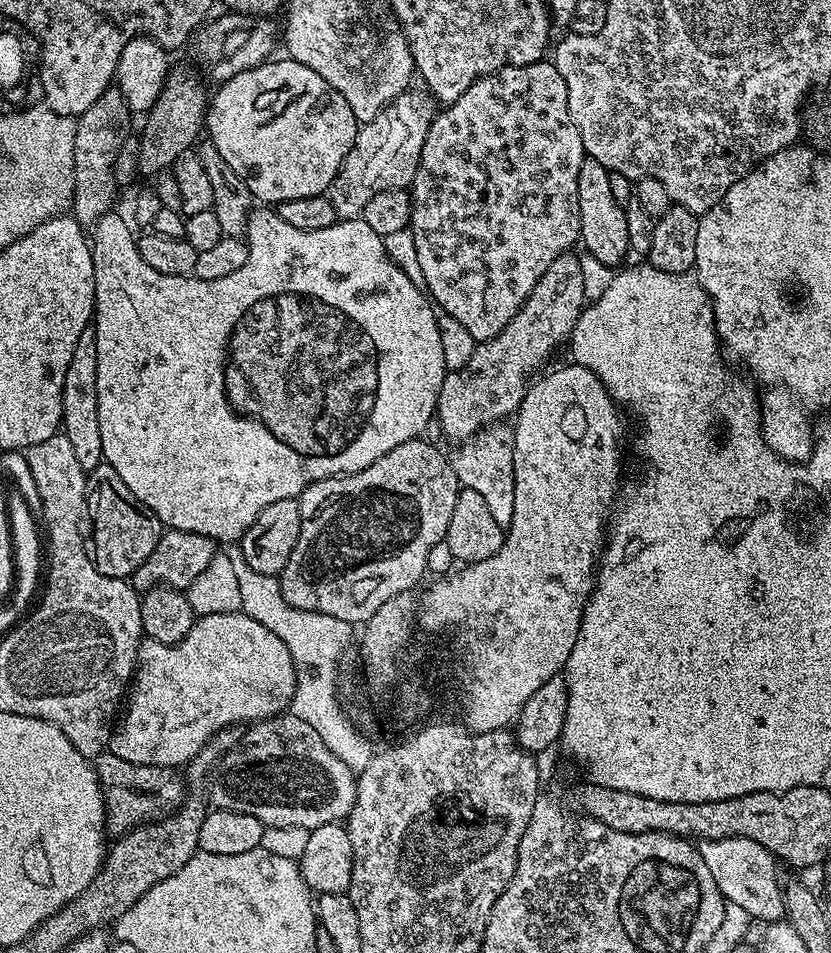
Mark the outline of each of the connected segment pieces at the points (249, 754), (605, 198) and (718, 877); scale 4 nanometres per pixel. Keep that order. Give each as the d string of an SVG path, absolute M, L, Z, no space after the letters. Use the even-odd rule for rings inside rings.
M281 714L272 716L268 720L255 721L249 728L252 729L221 758L220 765L216 768L216 777L212 780L212 792L210 791L210 804L213 809L221 808L222 810L234 810L238 814L254 814L254 818L258 818L267 827L304 827L311 830L318 826L347 821L356 797L357 773L352 772L350 766L346 766L346 762L338 758L338 754L330 754L326 742L322 742L322 734L318 734L314 726L302 722L302 718L297 716Z
M585 155L582 167L578 169L579 243L584 244L583 251L589 256L598 258L598 262L620 266L627 261L624 259L630 256L630 249L626 234L625 205L614 200L610 190L611 174L606 166L602 166L602 162L598 162L592 156Z
M718 838L717 840L701 840L698 844L700 853L702 854L702 862L706 862L706 866L710 869L710 874L714 877L714 882L718 885L718 890L724 895L725 901L734 906L742 906L742 910L746 910L746 914L753 921L764 920L763 922L776 922L784 916L784 894L782 891L782 879L780 880L780 872L778 861L772 853L767 852L766 849L758 842L754 842L750 838Z

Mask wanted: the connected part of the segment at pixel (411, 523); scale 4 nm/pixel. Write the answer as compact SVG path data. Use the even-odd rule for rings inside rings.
M417 438L402 442L402 446L394 446L390 454L382 454L382 458L366 466L366 470L319 480L298 497L302 530L298 534L298 546L294 546L294 554L290 554L290 562L286 562L278 577L282 594L290 606L330 614L330 618L342 618L342 622L360 626L382 602L390 602L394 594L411 592L417 587L415 584L428 572L426 557L430 549L444 540L461 489L451 459L426 441Z

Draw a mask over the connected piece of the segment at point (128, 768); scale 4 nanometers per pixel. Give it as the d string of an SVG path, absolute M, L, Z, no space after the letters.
M110 750L95 757L94 767L100 790L104 793L106 832L109 837L119 838L134 828L161 820L180 809L186 799L184 780L179 776L181 773L171 768L126 762L126 758L118 758Z

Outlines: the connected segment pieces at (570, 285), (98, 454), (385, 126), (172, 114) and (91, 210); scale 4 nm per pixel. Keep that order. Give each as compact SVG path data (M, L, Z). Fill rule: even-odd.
M567 251L558 258L554 258L554 262L546 266L546 274L542 274L542 278L534 282L534 290L530 290L526 302L522 302L518 314L510 318L505 328L494 338L479 341L466 366L449 371L445 375L442 390L438 394L435 414L435 419L441 422L441 433L444 436L448 435L450 439L456 440L455 442L463 442L475 436L480 429L488 427L489 424L507 421L509 417L519 412L520 403L528 392L529 383L545 367L543 364L563 344L565 347L569 343L580 312L586 306L582 290L580 256L572 255L571 251Z
M90 326L82 330L78 346L70 357L70 366L66 366L66 382L62 382L62 435L70 438L70 446L78 457L78 466L84 473L95 470L104 460L102 450L102 429L98 427L98 346L96 330Z
M408 94L396 97L380 111L378 118L369 124L359 125L354 146L350 146L350 154L346 154L326 193L339 219L357 219L363 213L366 202L370 202L374 194L382 194L382 190L407 189L411 185L422 158L430 116L410 97Z
M176 68L169 71L162 94L145 115L146 122L139 137L139 170L143 177L150 178L167 171L182 153L195 145L194 140L199 132L201 135L204 128L207 102L207 90L205 92L200 88L197 80L188 71Z
M113 86L107 88L76 120L74 130L74 194L70 205L71 215L82 226L91 226L98 218L113 211L116 205L118 185L114 178L114 162L118 162L118 150L133 135L132 120L134 114L126 106L126 98L122 98L120 89Z

